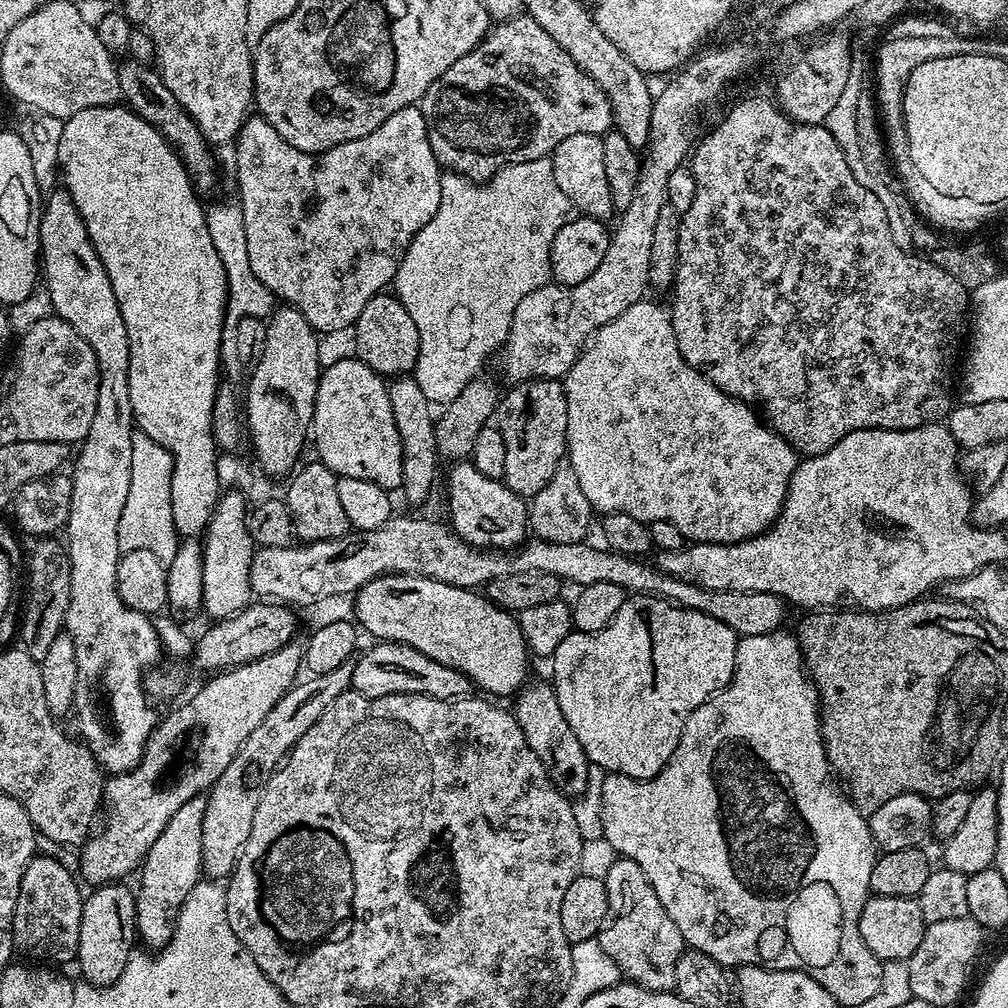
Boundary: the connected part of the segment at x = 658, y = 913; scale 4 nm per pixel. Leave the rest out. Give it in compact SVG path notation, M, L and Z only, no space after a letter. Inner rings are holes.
M618 858L604 876L608 895L608 921L600 929L602 950L614 958L625 981L655 992L671 992L676 987L674 966L686 950L682 930L674 926L674 918L666 914L666 906L658 902L654 886L650 886L642 866L633 860Z

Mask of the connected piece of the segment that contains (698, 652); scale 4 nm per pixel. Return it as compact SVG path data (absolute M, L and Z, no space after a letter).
M629 595L625 599L622 610L614 614L614 618L602 630L597 632L577 632L572 631L566 638L562 638L562 643L558 645L558 650L550 657L552 664L552 676L550 683L556 697L558 706L562 706L562 714L566 714L566 722L570 722L570 730L574 730L578 742L582 742L582 750L588 755L589 765L605 768L603 771L617 776L629 776L635 780L649 780L657 776L670 762L674 750L678 746L678 738L682 738L684 723L690 713L702 706L711 696L723 690L730 681L736 669L736 641L738 637L736 631L728 624L718 622L718 618L710 618L710 614L702 614L698 610L675 607L670 601L662 600L659 596L638 596Z

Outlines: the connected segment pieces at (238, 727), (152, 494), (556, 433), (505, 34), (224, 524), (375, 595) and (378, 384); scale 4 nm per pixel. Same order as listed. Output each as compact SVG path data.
M291 642L283 645L276 653L266 654L257 660L237 664L227 670L215 673L181 708L176 708L168 717L161 719L152 738L148 741L144 757L136 763L130 772L117 772L109 775L104 781L104 795L102 797L102 820L104 825L97 827L84 841L80 852L79 875L89 880L89 885L99 886L123 881L137 871L143 864L150 846L154 846L154 838L162 834L166 822L174 816L178 806L188 802L190 798L207 793L214 782L230 766L234 754L242 750L242 742L250 738L254 726L270 714L270 710L282 698L285 692L297 683L302 672L304 662L304 644Z
M133 431L130 442L130 494L126 494L126 506L122 506L122 522L118 522L118 546L121 553L150 550L150 554L160 560L171 560L178 543L170 510L171 477L172 455L145 432Z
M525 380L511 385L508 393L499 397L494 413L495 427L506 442L506 470L503 482L514 494L531 498L554 478L566 456L566 394L560 380Z
M527 14L518 15L513 20L499 21L477 48L470 50L470 54L462 54L462 58L458 58L458 62L454 62L454 66L450 66L450 70L446 70L446 74L442 74L442 78L433 82L430 90L426 90L426 94L420 99L418 106L426 118L426 130L430 138L430 146L434 150L441 169L456 172L470 182L490 180L495 172L511 164L551 157L552 151L558 146L558 142L570 138L570 134L594 134L603 137L604 133L613 127L611 104L599 84L594 78L583 72L570 58L570 54L562 50L562 47L558 46L558 42L550 34L546 34L538 22Z
M228 490L221 495L216 502L216 509L210 518L207 528L204 530L202 537L202 605L203 615L208 615L209 621L217 622L230 619L234 615L238 615L250 601L253 599L252 587L248 581L250 574L250 566L252 565L252 554L254 545L252 535L248 529L248 518L250 515L250 504L244 501L244 496L240 492L232 492L236 490Z
M391 572L385 576L375 576L370 582L366 582L361 588L354 593L354 601L356 600L356 616L354 620L361 629L364 628L370 635L376 636L377 641L383 642L393 640L395 644L405 644L414 650L418 650L422 654L426 654L430 658L434 658L434 662L442 662L446 666L450 666L454 670L458 670L462 674L466 674L468 679L472 681L477 689L481 688L481 693L487 694L492 698L500 698L496 696L515 697L516 693L524 687L529 679L528 660L530 661L530 653L526 642L522 638L522 630L520 629L520 621L508 609L500 607L498 604L492 603L487 595L481 594L479 591L471 588L459 588L458 586L450 586L446 582L438 582L434 578L426 578L425 576L415 576L414 574L406 574L405 572Z
M360 359L336 360L320 373L314 414L310 429L311 443L316 443L319 463L324 464L337 477L362 478L389 490L400 488L402 482L402 442L398 438L398 426L394 426L394 414L390 411L390 394L385 377L379 376Z

